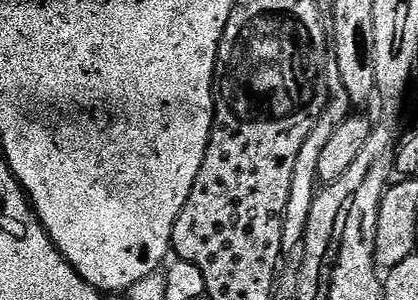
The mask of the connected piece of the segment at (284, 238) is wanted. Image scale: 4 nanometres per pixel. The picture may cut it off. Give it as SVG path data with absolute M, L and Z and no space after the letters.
M331 52L327 55L325 69L321 74L322 81L327 82L327 103L321 106L315 118L315 127L311 130L311 135L301 146L301 153L297 156L297 164L293 168L293 184L289 188L289 204L285 204L285 216L283 217L283 227L281 228L281 244L284 255L298 251L303 245L305 228L309 224L309 212L313 212L313 200L317 193L317 183L319 173L317 163L321 160L324 149L329 145L329 139L333 137L333 132L345 124L345 120L352 117L353 103L349 92L345 92L345 84L341 80L341 72L337 68L337 56Z

